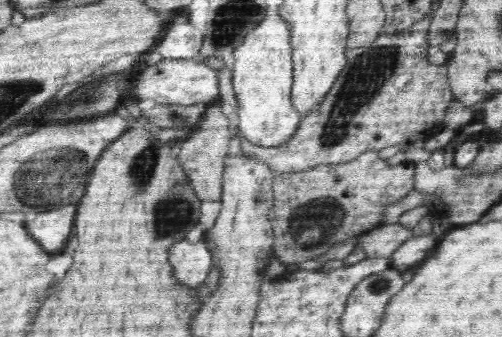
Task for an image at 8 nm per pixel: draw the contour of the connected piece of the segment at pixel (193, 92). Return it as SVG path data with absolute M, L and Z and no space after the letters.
M194 57L187 60L161 59L155 65L147 68L136 76L132 94L141 100L155 100L156 104L193 105L197 103L213 104L211 100L220 98L219 77L215 70L205 63L202 58Z

